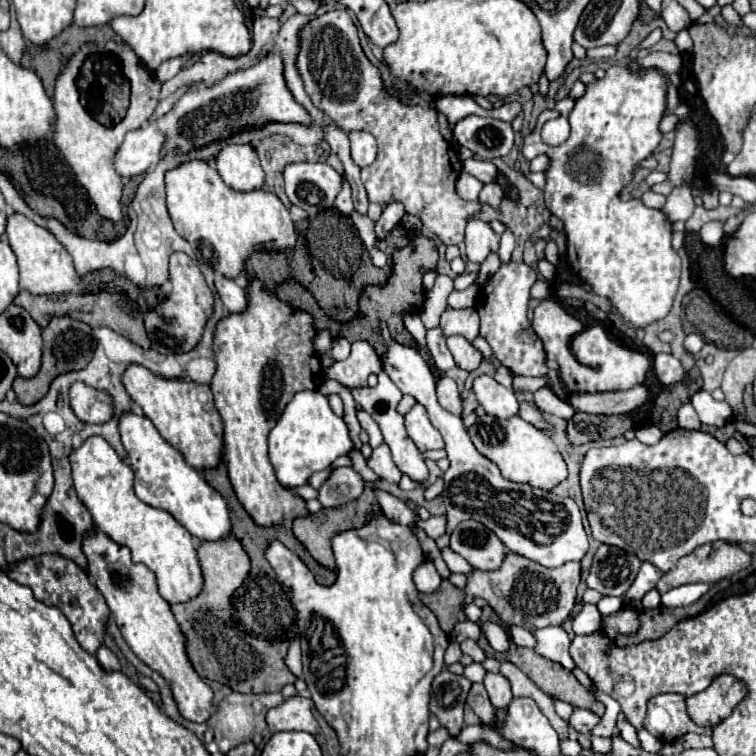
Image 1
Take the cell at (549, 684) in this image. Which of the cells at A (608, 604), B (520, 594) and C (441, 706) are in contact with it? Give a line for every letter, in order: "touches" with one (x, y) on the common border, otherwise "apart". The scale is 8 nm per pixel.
A: apart
B: apart
C: apart

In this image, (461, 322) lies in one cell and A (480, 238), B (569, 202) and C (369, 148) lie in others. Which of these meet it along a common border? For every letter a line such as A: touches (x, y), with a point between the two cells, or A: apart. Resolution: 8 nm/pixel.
A: apart
B: apart
C: apart

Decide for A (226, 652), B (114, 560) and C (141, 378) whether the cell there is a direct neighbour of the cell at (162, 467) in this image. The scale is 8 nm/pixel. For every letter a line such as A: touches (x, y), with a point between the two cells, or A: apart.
A: touches (216, 540)
B: apart
C: touches (168, 442)

